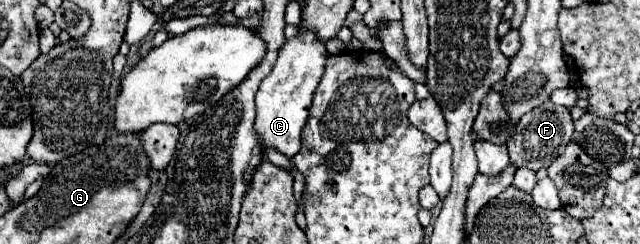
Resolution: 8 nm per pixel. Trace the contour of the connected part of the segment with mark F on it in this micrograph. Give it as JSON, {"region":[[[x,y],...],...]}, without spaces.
{"region":[[[547,100],[545,104],[531,110],[519,120],[515,134],[507,142],[511,164],[515,164],[515,168],[529,168],[535,172],[539,168],[549,168],[553,164],[553,154],[555,158],[559,158],[565,146],[571,142],[571,136],[573,136],[573,120],[571,120],[569,108],[555,106],[553,102]]]}

